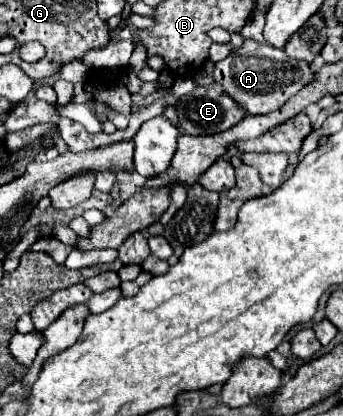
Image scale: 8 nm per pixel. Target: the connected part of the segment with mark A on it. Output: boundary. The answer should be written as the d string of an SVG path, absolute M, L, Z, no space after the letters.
M248 40L242 48L234 50L228 58L214 64L214 80L220 82L236 102L244 104L248 114L268 114L278 110L288 98L298 94L304 86L314 80L314 70L310 64L290 58L284 50L272 48L270 44L258 44Z

